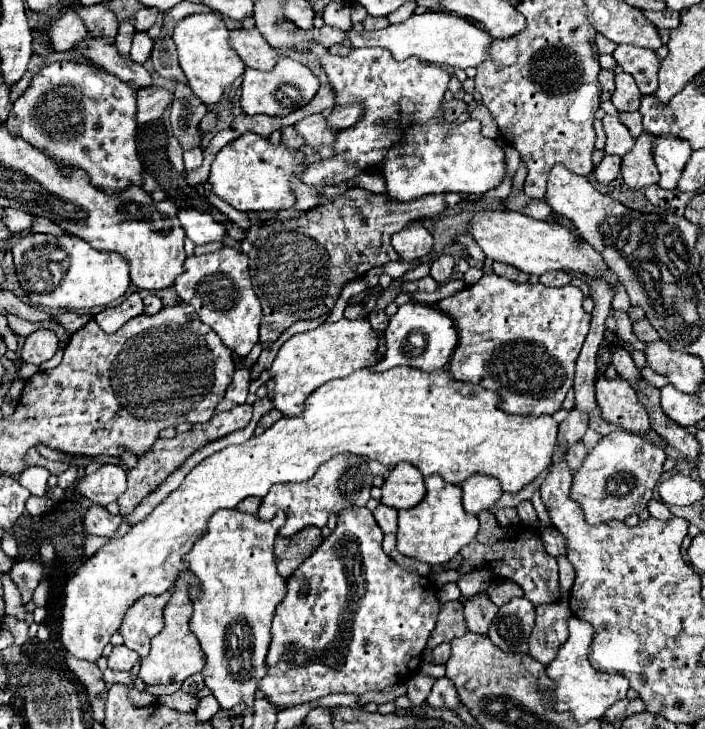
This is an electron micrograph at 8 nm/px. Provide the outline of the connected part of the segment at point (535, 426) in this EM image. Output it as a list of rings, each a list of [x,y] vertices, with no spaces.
[[[395,367],[395,369],[389,369],[389,371],[383,371],[383,373],[375,373],[371,369],[359,369],[355,373],[351,373],[349,377],[341,377],[341,379],[333,379],[329,383],[325,383],[323,387],[319,387],[313,395],[309,395],[309,399],[305,401],[305,411],[299,415],[299,417],[281,417],[277,423],[273,423],[263,435],[253,435],[249,441],[241,443],[241,445],[235,445],[235,447],[225,447],[223,451],[217,451],[213,453],[211,457],[203,459],[185,479],[183,483],[169,495],[165,497],[155,509],[151,515],[147,515],[143,521],[139,521],[137,525],[131,527],[129,533],[125,533],[123,537],[119,539],[111,539],[107,545],[103,545],[89,561],[85,561],[85,565],[67,581],[67,587],[65,587],[65,607],[63,607],[63,617],[61,617],[61,641],[65,645],[65,649],[77,657],[77,659],[85,659],[85,661],[97,661],[105,649],[105,645],[111,641],[113,633],[119,631],[121,627],[121,621],[127,613],[127,609],[137,601],[141,599],[143,595],[161,595],[165,593],[167,589],[171,589],[171,585],[177,581],[177,577],[187,571],[187,563],[183,561],[183,555],[189,553],[195,545],[197,539],[201,539],[201,535],[205,535],[207,531],[207,521],[211,519],[211,515],[217,511],[217,509],[235,509],[239,501],[247,499],[247,497],[265,497],[271,489],[271,485],[275,483],[301,483],[301,481],[307,481],[311,479],[317,469],[329,461],[333,455],[337,453],[353,453],[353,455],[359,455],[359,457],[367,457],[367,459],[375,459],[383,465],[397,465],[401,461],[407,461],[407,463],[413,463],[421,473],[423,477],[429,477],[429,475],[441,475],[445,481],[449,483],[463,483],[467,477],[471,475],[489,475],[489,477],[495,477],[501,481],[503,485],[503,491],[505,493],[519,493],[525,485],[529,485],[541,471],[545,471],[551,463],[551,457],[553,457],[553,451],[555,451],[555,443],[557,443],[557,429],[559,429],[559,423],[555,423],[551,417],[521,417],[521,415],[509,415],[505,411],[499,409],[499,395],[495,391],[489,391],[481,385],[473,385],[473,383],[463,383],[463,381],[457,381],[453,379],[453,375],[447,371],[447,369],[437,369],[433,373],[427,373],[427,371],[419,371],[415,367]]]

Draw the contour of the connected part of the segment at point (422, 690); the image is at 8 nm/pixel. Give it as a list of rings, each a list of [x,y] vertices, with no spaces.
[[[417,671],[417,673],[407,681],[407,685],[409,685],[407,697],[411,699],[411,705],[413,705],[413,707],[419,707],[419,705],[425,703],[427,695],[429,695],[429,691],[431,691],[431,687],[433,687],[433,683],[435,683],[435,677],[429,677],[429,675],[421,673],[421,671]]]

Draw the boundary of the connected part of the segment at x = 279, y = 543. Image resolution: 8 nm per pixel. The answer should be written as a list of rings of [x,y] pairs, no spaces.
[[[305,527],[301,535],[293,539],[275,539],[275,555],[277,555],[277,569],[281,577],[291,577],[293,571],[321,545],[323,535],[317,527]]]

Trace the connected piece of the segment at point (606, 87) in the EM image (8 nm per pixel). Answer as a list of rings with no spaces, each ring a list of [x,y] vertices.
[[[601,71],[599,73],[599,85],[601,85],[601,101],[611,99],[615,91],[615,73],[613,71]]]

